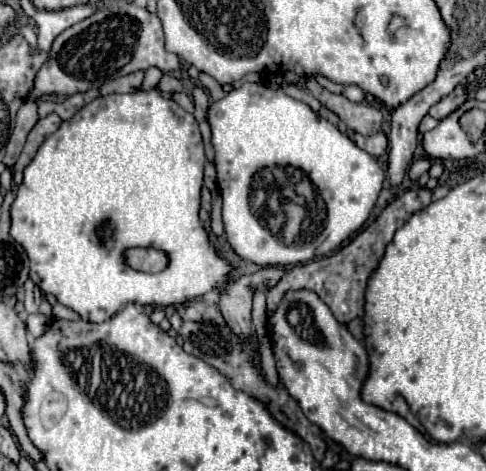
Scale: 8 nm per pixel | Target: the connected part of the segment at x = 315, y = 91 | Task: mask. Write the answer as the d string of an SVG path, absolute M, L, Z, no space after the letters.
M310 77L306 81L308 91L322 103L326 105L330 111L334 111L350 129L354 129L356 133L362 135L370 135L380 131L380 123L382 123L382 113L378 109L370 109L372 105L368 103L352 103L348 101L344 95L336 95L326 91L314 77Z

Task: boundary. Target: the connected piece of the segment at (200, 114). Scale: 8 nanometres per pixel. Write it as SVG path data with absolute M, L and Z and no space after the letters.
M200 87L194 89L194 105L196 105L196 113L194 113L194 117L196 117L196 119L204 119L210 101L208 101L208 95L206 95Z

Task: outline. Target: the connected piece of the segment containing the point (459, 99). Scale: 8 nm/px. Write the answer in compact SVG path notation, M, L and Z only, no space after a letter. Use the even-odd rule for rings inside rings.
M458 85L450 95L446 95L440 103L436 103L436 105L430 109L430 115L432 115L434 119L444 119L444 117L448 117L452 111L456 111L464 101L466 101L466 89Z

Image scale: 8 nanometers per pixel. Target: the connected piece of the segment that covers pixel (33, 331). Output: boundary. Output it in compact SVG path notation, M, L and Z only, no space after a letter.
M34 313L34 315L30 315L30 317L28 317L26 327L28 327L30 337L32 337L32 339L38 339L40 335L44 335L44 331L46 331L46 327L48 327L48 321L46 321L46 317L44 317L44 315Z

